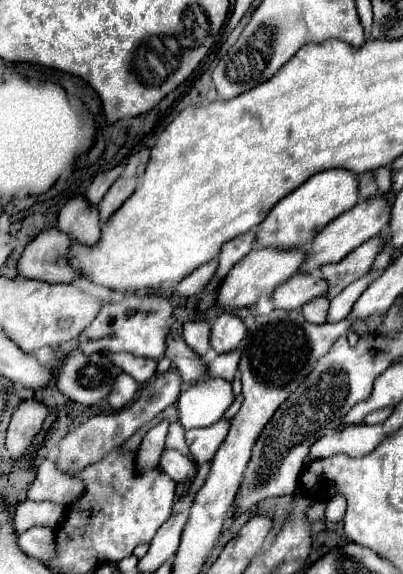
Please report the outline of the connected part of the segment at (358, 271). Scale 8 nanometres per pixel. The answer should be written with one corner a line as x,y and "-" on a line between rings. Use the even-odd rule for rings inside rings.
374,236
368,242
364,242
362,246
358,246
354,252
350,252
344,260
336,262
336,264
326,264
324,268
320,268
324,280
328,282
328,298
332,300
336,294
340,294
348,284
352,284
354,280
362,278
364,274
368,274
374,258
380,252
380,238

